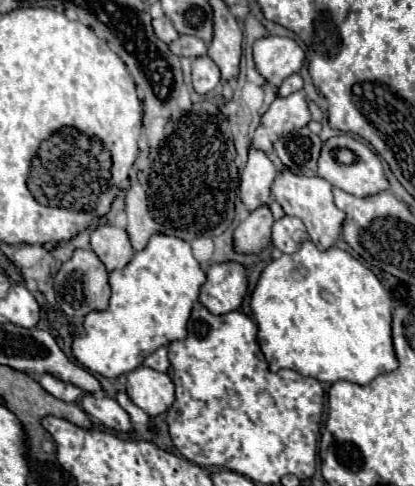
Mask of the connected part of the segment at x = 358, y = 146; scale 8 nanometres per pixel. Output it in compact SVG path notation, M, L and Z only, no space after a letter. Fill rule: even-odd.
M342 135L342 137L332 137L324 143L324 149L320 153L320 161L318 161L318 175L322 179L326 179L328 183L332 183L334 187L340 187L344 189L346 193L352 193L356 197L372 197L380 191L386 191L390 189L390 183L386 179L386 173L384 173L384 167L382 167L382 161L378 159L378 155L360 139L354 139L350 135ZM338 149L350 149L354 155L356 155L356 161L350 163L350 165L342 165L338 159L336 159L336 151Z

